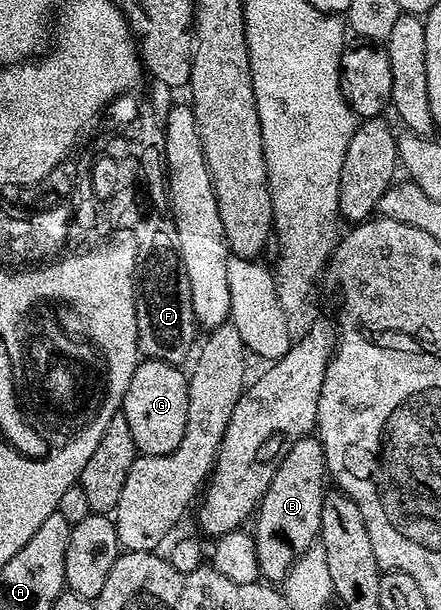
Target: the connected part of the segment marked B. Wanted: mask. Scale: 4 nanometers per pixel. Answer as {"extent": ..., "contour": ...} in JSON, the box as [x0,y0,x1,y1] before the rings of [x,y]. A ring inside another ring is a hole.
{"extent":[252,437,327,585],"contour":[[[307,437],[296,441],[296,445],[288,449],[284,461],[280,461],[280,469],[276,469],[272,485],[268,485],[261,503],[258,504],[258,521],[252,528],[259,576],[263,580],[274,585],[281,584],[298,556],[315,546],[320,535],[322,506],[327,490],[326,450],[322,447],[321,439]]]}

